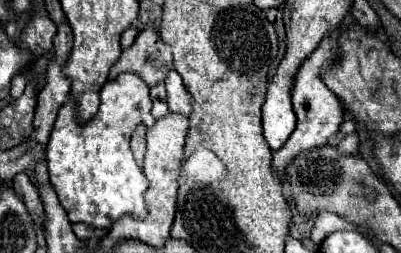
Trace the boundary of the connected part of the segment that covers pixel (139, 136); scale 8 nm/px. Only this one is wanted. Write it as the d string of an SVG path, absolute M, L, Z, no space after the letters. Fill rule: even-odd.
M138 125L132 135L132 153L138 165L142 165L144 161L144 151L146 151L146 125Z

